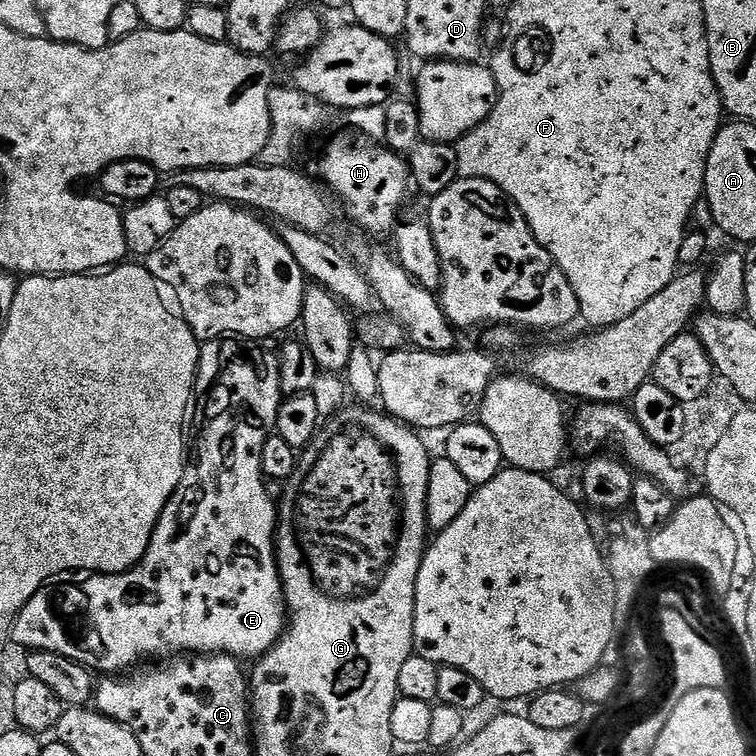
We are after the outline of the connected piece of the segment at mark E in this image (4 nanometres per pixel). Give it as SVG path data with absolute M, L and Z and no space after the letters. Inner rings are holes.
M221 338L204 343L200 354L200 368L196 372L194 411L190 416L190 443L186 448L184 473L170 502L158 518L146 554L129 572L85 574L80 570L60 570L56 575L49 576L48 581L40 585L40 589L30 599L24 601L24 608L16 615L16 623L12 626L11 639L29 650L62 654L74 662L85 664L96 674L124 674L147 658L171 658L177 654L223 654L237 658L264 656L280 640L289 618L288 605L284 602L284 583L280 580L280 571L276 565L278 508L267 494L266 477L260 468L262 446L273 435L281 399L280 362L277 354L267 353L256 342L247 338Z

